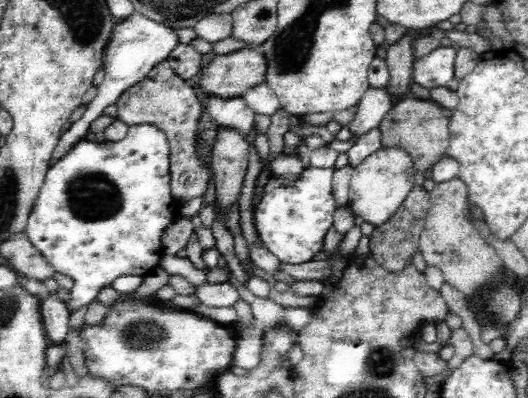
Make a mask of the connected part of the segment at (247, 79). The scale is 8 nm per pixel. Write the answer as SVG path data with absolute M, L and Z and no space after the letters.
M257 46L243 47L215 56L200 70L200 89L210 97L235 98L266 79L268 63Z

